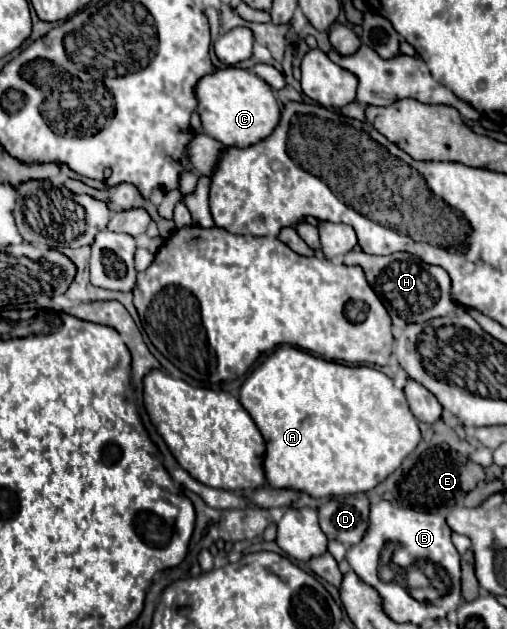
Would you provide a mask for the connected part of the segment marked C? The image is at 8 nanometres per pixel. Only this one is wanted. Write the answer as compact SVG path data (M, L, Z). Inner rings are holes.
M234 66L202 76L202 80L196 84L196 100L204 134L222 142L224 146L246 148L258 140L264 140L276 128L280 116L280 106L270 86L256 74Z

